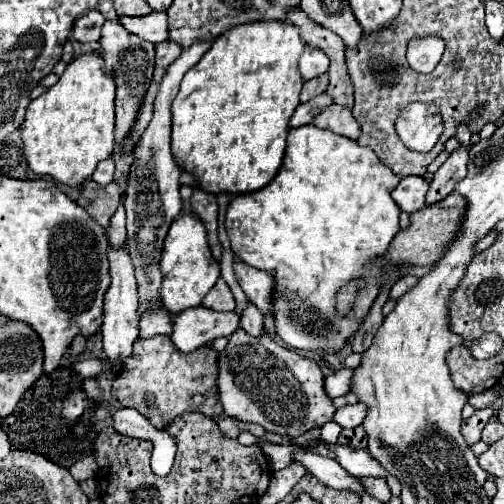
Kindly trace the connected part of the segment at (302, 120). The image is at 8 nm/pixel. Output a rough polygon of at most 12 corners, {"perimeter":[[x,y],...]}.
{"perimeter":[[326,93],[300,103],[290,119],[290,127],[308,125],[320,115],[332,97]]}

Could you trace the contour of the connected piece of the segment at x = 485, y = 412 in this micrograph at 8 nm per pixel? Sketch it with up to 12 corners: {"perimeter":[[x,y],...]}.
{"perimeter":[[482,409],[462,421],[462,435],[470,445],[480,433],[494,409]]}

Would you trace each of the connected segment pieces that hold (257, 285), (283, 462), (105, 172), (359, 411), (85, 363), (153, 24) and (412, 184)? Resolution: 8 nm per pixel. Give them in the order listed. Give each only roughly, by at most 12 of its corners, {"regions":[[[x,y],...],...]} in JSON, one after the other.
{"regions":[[[234,259],[234,273],[252,301],[272,317],[274,277]],[[298,443],[258,445],[274,471],[288,467]],[[100,161],[92,179],[108,185],[114,177],[114,161]],[[360,403],[346,405],[334,413],[342,427],[358,427],[366,415]],[[82,359],[72,365],[82,379],[98,377],[104,363]],[[166,13],[118,17],[130,33],[150,43],[168,39]],[[404,177],[392,191],[396,205],[418,211],[426,205],[428,181]]]}

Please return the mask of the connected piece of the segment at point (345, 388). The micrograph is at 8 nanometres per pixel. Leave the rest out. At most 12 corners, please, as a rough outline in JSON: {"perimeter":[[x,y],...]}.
{"perimeter":[[340,369],[324,379],[330,399],[350,391],[352,369]]}

